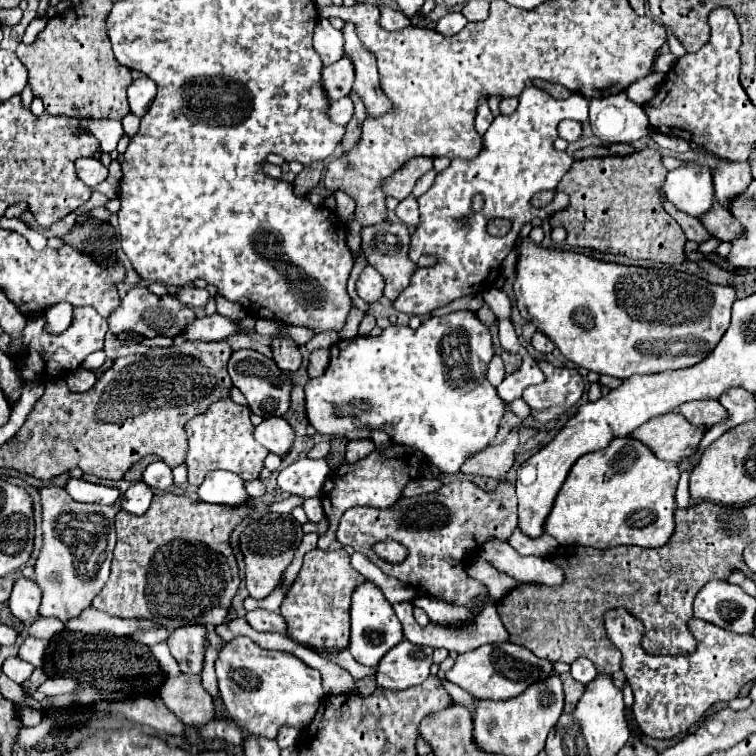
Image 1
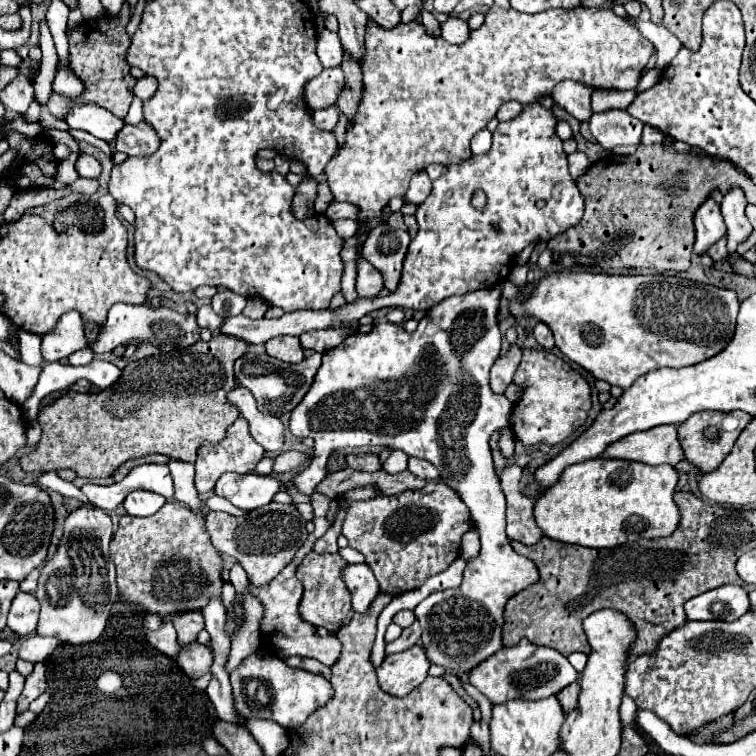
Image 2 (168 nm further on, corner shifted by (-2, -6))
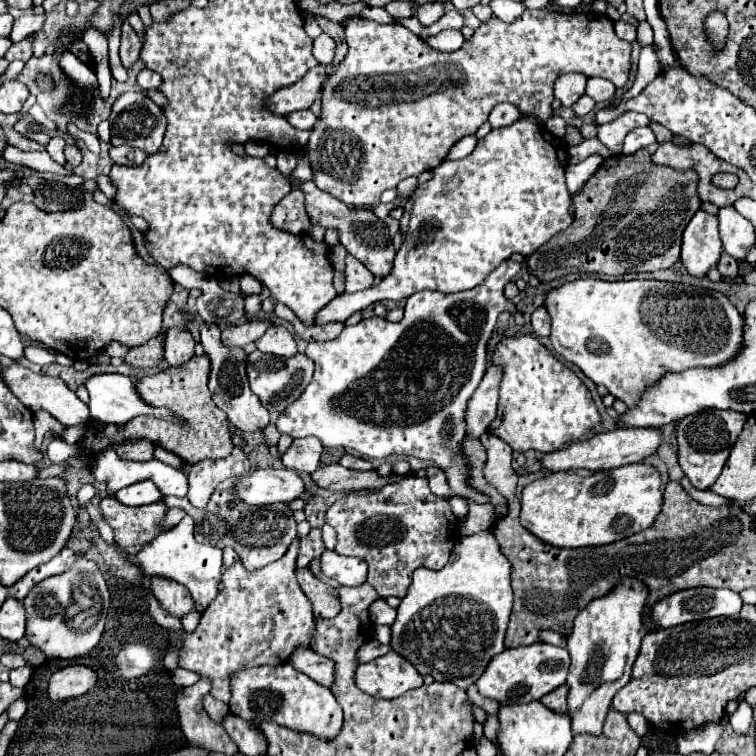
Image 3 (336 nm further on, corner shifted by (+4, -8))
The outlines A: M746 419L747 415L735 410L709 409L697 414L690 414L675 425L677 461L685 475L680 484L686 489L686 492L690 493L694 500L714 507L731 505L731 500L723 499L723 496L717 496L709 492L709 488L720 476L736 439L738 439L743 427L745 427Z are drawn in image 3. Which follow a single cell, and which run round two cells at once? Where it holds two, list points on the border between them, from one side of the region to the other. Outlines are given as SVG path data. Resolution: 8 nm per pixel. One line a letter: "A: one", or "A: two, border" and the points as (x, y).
A: two, border (685, 476), (695, 487), (708, 492)

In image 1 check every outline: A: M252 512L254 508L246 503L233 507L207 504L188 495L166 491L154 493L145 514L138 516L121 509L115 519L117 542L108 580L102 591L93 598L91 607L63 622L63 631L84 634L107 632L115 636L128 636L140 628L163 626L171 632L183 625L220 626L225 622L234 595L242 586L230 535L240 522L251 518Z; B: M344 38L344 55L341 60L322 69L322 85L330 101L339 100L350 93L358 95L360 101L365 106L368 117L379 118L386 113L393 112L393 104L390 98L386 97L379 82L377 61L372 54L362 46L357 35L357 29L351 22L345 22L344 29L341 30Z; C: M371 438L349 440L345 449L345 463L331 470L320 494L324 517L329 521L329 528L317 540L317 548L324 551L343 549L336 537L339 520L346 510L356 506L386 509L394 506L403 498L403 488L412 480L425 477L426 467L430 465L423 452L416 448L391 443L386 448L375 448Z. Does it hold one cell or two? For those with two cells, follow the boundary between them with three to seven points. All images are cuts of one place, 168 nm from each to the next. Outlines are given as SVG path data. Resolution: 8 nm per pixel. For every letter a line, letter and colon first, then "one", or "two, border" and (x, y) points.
A: two, border (91, 607), (96, 607), (116, 617), (149, 620), (157, 626)
B: two, border (345, 55), (350, 59), (354, 68), (351, 92)
C: two, border (375, 449), (352, 463), (345, 463)

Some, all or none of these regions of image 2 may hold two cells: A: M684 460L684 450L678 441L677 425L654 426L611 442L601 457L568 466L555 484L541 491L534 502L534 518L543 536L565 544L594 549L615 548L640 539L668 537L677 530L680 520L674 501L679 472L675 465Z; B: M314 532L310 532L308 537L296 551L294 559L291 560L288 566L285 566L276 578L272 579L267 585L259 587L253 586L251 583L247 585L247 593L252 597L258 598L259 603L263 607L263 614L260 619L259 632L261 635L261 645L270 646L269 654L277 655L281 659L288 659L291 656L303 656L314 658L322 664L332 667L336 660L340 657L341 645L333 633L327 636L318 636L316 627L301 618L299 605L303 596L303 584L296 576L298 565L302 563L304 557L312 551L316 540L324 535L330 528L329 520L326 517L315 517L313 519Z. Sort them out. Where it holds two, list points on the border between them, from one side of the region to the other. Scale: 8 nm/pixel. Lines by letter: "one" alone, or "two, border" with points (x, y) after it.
A: two, border (601, 457), (626, 459), (650, 464), (670, 463), (674, 465)
B: one

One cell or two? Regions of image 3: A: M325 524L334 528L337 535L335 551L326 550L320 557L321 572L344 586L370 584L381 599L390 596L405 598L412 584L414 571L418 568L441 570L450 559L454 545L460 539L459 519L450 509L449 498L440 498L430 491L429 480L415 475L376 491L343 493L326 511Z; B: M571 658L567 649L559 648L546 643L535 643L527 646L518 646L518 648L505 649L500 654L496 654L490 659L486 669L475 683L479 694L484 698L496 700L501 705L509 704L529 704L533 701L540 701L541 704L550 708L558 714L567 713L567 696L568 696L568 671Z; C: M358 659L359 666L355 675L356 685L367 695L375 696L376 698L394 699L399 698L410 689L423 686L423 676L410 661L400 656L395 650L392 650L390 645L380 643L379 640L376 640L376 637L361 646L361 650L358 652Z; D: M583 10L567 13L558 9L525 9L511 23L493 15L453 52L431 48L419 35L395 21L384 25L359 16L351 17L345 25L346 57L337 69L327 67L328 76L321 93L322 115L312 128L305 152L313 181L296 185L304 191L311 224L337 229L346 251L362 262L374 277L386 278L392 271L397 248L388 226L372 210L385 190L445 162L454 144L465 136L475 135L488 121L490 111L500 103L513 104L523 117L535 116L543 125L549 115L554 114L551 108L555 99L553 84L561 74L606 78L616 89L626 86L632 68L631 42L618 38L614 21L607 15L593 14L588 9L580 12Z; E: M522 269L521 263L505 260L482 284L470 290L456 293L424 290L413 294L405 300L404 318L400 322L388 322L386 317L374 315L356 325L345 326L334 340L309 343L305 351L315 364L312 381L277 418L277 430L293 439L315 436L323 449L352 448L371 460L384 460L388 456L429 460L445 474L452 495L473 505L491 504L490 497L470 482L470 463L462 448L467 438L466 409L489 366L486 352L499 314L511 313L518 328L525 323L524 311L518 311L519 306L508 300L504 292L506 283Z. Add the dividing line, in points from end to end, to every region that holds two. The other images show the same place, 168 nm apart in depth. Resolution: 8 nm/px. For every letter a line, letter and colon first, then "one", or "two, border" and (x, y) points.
A: two, border (335, 551), (342, 555), (361, 557), (365, 561), (367, 569), (367, 582)
B: two, border (566, 683), (558, 685), (546, 693), (540, 700)
C: two, border (391, 651), (366, 663), (359, 663)
D: two, border (313, 181), (317, 187), (327, 191), (343, 203), (353, 207), (371, 208)
E: one

